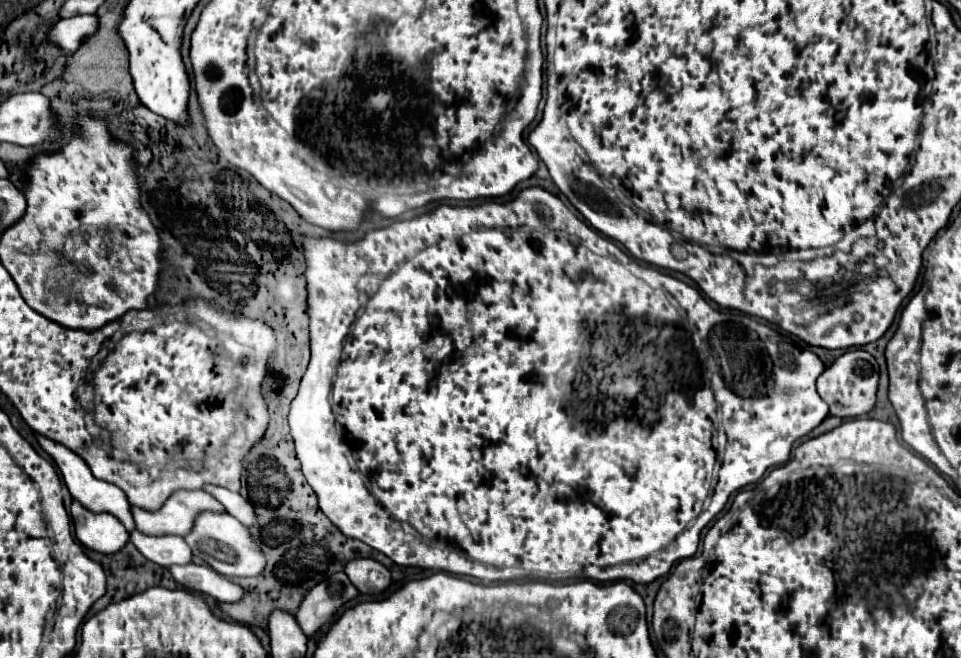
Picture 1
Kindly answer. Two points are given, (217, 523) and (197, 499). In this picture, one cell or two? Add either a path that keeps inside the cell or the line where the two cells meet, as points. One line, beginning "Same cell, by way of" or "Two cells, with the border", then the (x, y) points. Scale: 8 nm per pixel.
Two cells, with the border (184, 538), (185, 535), (190, 534), (190, 532), (194, 529), (195, 521), (198, 519), (198, 516), (200, 514), (227, 513)

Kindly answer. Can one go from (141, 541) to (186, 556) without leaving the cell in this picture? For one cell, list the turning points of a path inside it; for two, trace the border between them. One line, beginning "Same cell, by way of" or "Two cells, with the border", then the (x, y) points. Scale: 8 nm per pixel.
Same cell, by way of (182, 553)

